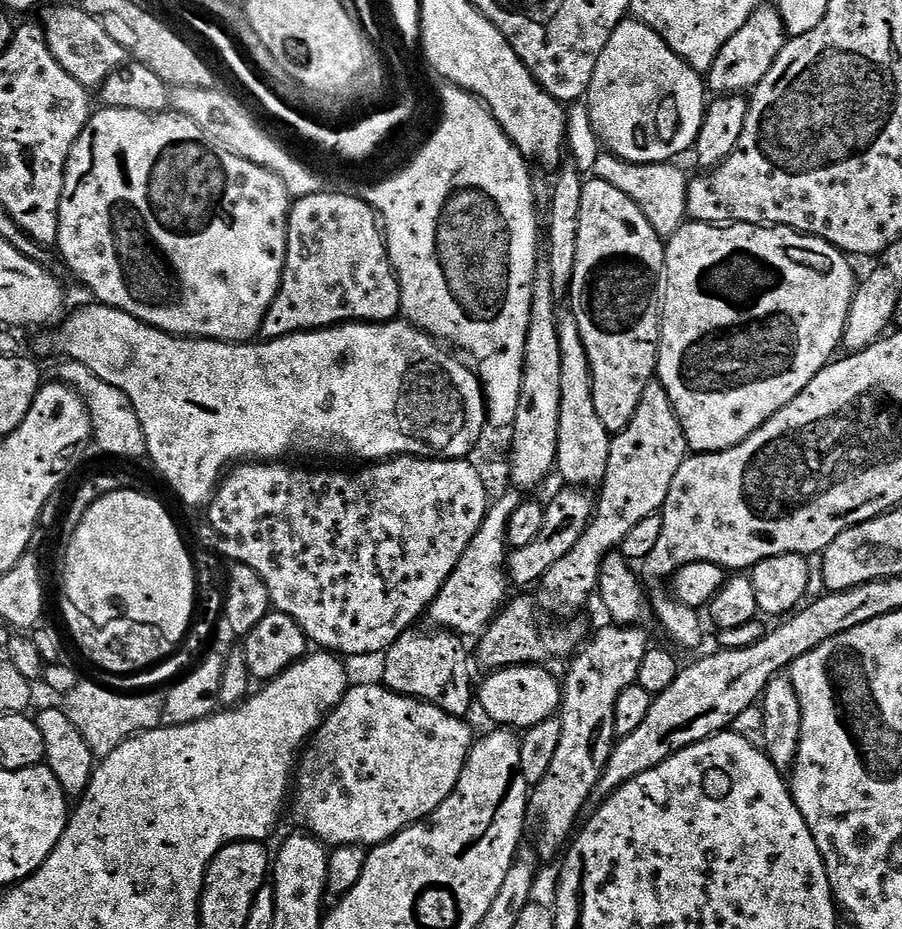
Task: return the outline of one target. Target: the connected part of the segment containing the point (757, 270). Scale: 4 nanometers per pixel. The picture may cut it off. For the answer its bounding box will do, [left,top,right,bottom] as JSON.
[656,222,858,453]

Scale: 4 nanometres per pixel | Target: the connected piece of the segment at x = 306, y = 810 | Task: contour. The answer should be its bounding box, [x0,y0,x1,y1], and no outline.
[290,683,474,848]

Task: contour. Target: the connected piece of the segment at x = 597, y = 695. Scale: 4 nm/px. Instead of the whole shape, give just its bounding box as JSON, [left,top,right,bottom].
[530,627,650,861]

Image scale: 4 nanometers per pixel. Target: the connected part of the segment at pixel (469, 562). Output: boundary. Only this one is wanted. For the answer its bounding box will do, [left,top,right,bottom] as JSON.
[427,490,522,638]

